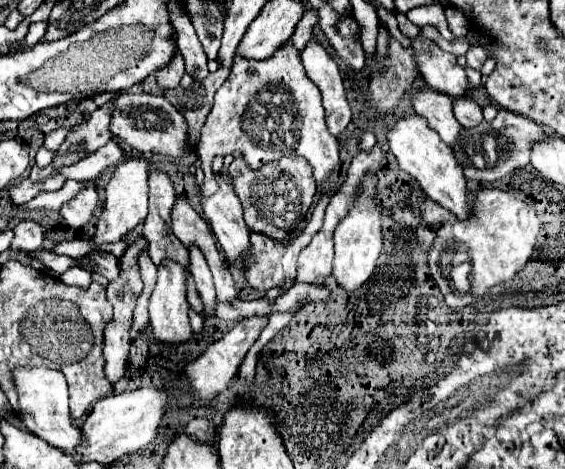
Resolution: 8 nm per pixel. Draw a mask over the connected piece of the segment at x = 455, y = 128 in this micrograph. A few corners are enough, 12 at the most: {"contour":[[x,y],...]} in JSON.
{"contour":[[433,89],[413,93],[411,105],[447,145],[463,129],[451,97]]}

